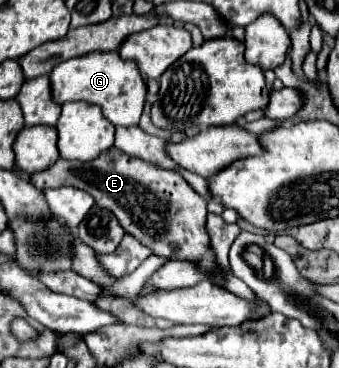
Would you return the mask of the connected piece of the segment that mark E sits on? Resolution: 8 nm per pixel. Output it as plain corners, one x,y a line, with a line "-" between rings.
112,147
110,151
104,151
86,163
58,159
52,167
30,175
30,183
40,191
62,185
72,185
88,191
96,205
110,209
122,223
124,231
136,237
154,255
168,261
190,261
198,265
198,269
206,273
214,285
226,285
206,231
206,199
200,197
178,171
162,169
154,163
130,157

